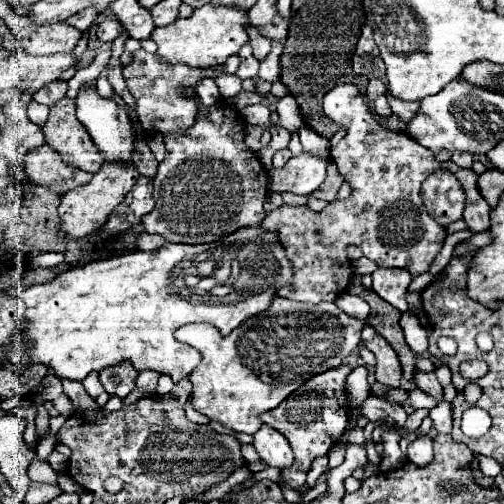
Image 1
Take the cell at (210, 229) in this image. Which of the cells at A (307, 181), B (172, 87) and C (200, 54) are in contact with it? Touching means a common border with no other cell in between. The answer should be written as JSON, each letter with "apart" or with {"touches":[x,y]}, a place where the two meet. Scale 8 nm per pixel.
{"A":{"touches":[268,181]},"B":{"touches":[187,127]},"C":"apart"}

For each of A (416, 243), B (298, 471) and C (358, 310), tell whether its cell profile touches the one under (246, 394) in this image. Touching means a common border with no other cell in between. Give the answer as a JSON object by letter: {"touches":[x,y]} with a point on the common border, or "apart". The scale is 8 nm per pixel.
{"A":{"touches":[303,301]},"B":{"touches":[295,391]},"C":{"touches":[347,313]}}

